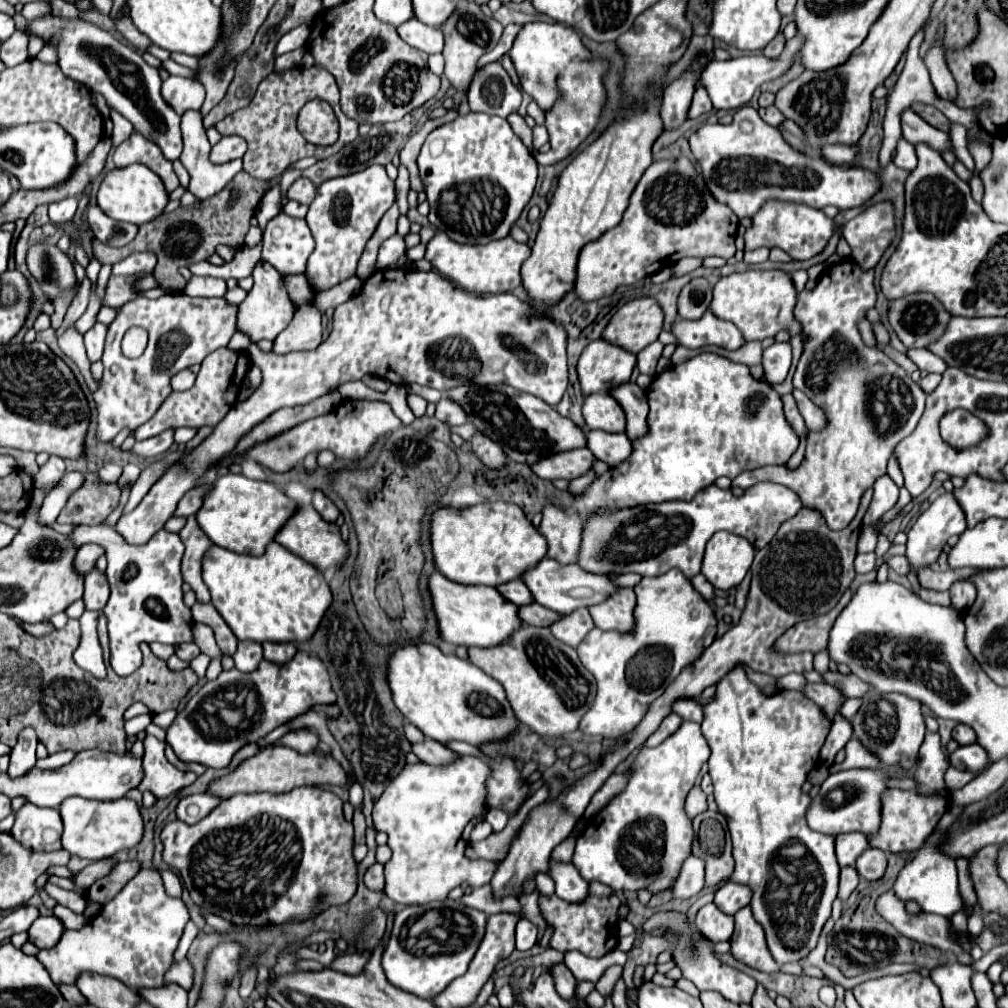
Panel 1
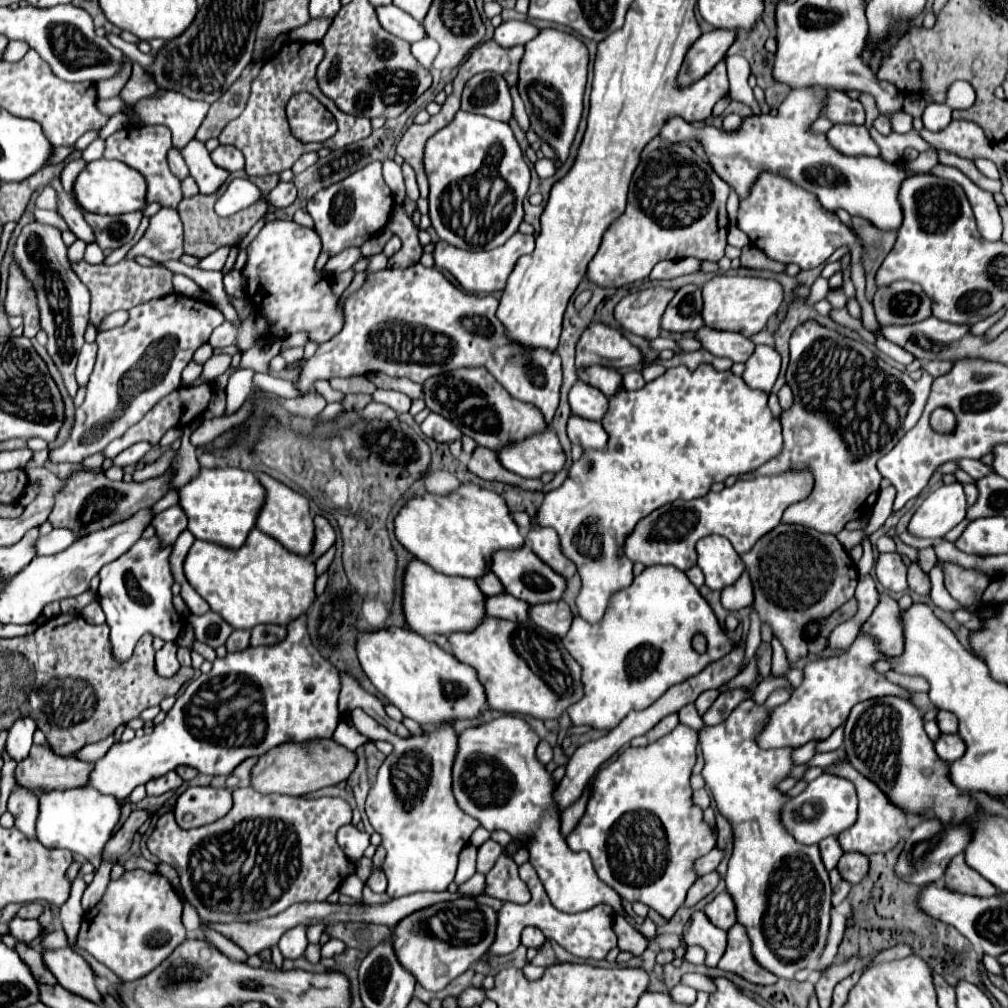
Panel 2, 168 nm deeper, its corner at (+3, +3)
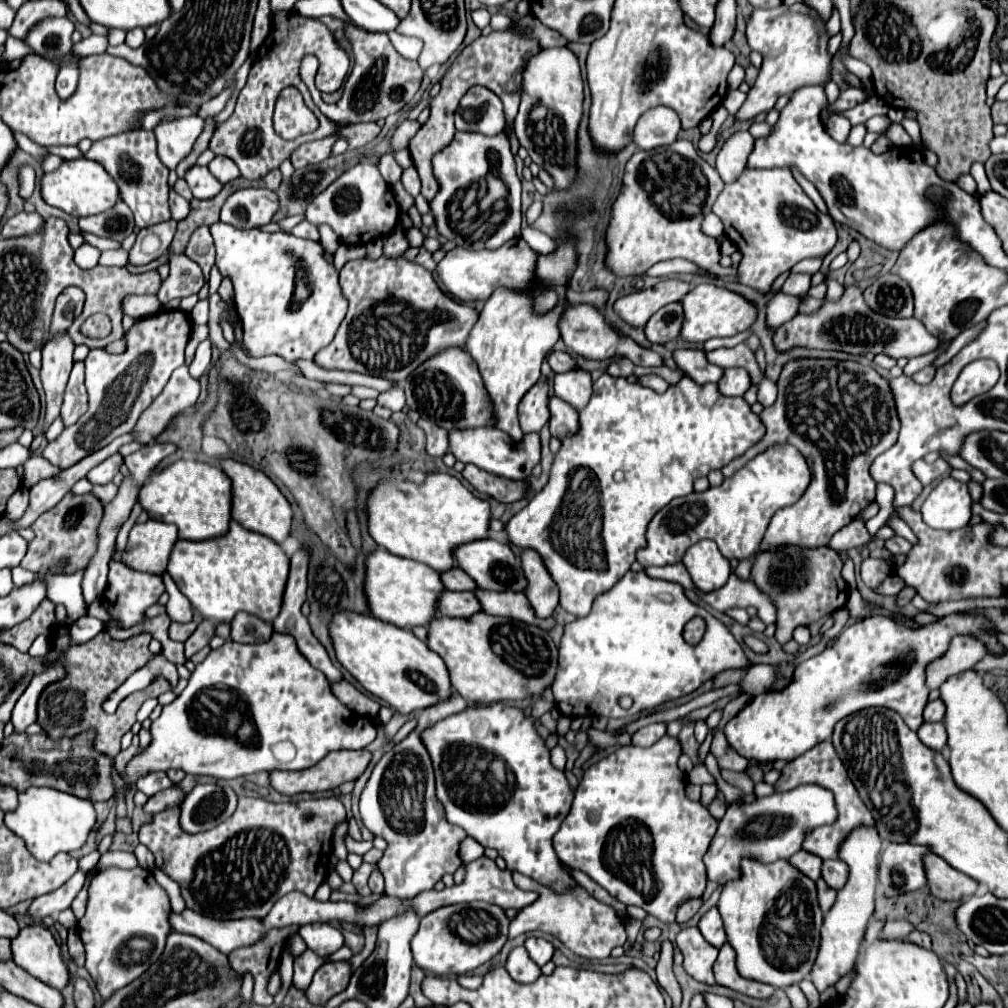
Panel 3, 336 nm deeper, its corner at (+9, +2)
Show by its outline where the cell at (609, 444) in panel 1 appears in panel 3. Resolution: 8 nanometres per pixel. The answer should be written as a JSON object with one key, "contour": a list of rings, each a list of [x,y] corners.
{"contour":[[[550,397],[548,411],[550,411],[550,433],[554,437],[562,439],[578,431],[578,411],[570,407],[566,401],[558,397]]]}

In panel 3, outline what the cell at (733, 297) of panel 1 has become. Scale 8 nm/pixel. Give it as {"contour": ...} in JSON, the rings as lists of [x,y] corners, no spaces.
{"contour":[[[704,283],[694,287],[684,299],[684,323],[680,329],[680,337],[688,343],[706,343],[712,337],[732,337],[736,333],[746,331],[756,321],[756,309],[752,303],[748,303],[744,297],[716,287],[712,283]]]}

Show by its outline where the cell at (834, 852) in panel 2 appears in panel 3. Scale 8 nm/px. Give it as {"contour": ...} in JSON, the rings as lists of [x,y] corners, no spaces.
{"contour":[[[798,851],[788,861],[790,861],[790,865],[794,865],[794,869],[804,873],[812,881],[816,881],[820,877],[820,867],[822,867],[822,859],[820,857],[814,857],[812,853],[806,853],[806,851]]]}

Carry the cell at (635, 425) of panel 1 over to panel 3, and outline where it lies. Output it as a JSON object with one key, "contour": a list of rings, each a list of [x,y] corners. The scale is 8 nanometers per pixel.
{"contour":[[[550,351],[550,353],[546,355],[546,361],[550,363],[550,367],[552,367],[554,373],[564,373],[564,371],[576,367],[574,359],[572,359],[566,351]]]}

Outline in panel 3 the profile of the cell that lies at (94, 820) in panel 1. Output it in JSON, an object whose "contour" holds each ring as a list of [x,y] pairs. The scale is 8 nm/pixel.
{"contour":[[[34,787],[22,791],[18,795],[18,807],[10,813],[4,813],[6,827],[26,843],[26,849],[38,861],[50,861],[56,853],[82,849],[88,833],[94,827],[94,821],[96,813],[92,801],[84,801],[50,787]]]}

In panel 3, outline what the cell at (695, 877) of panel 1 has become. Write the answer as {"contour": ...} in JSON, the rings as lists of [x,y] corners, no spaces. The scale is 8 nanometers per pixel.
{"contour":[[[800,785],[786,793],[774,793],[760,797],[752,803],[730,805],[726,815],[718,823],[718,831],[704,855],[708,867],[708,879],[724,885],[740,877],[740,861],[744,857],[770,863],[778,859],[788,859],[800,851],[804,841],[804,831],[820,825],[834,823],[838,811],[834,807],[834,795],[820,785]]]}

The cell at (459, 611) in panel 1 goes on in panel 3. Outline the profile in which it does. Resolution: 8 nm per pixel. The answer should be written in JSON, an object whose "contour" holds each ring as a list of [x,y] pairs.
{"contour":[[[378,547],[364,559],[366,579],[364,579],[364,597],[370,609],[370,615],[392,623],[400,629],[412,629],[416,625],[428,625],[436,617],[436,599],[444,585],[440,575],[412,559],[390,555],[386,549]]]}

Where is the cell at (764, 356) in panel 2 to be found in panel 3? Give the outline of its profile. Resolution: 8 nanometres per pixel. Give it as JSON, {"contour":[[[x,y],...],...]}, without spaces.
{"contour":[[[724,369],[718,389],[726,397],[742,397],[750,387],[750,375],[744,369]]]}

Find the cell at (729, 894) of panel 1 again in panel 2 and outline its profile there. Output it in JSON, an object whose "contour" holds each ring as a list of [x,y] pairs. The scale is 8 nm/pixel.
{"contour":[[[720,892],[712,902],[708,902],[704,912],[722,930],[728,930],[736,922],[736,906],[726,892]]]}

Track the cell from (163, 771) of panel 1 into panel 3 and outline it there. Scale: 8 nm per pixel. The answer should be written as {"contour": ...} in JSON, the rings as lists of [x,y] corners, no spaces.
{"contour":[[[146,773],[146,777],[142,777],[142,781],[136,781],[136,787],[146,793],[148,797],[156,795],[162,789],[172,787],[172,781],[166,777],[166,773]]]}

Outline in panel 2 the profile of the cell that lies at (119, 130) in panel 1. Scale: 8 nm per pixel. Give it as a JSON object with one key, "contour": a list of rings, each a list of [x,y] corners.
{"contour":[[[124,57],[124,66],[118,75],[109,80],[100,81],[97,84],[97,92],[99,98],[111,98],[118,95],[121,89],[129,80],[132,72],[132,61],[128,57]]]}

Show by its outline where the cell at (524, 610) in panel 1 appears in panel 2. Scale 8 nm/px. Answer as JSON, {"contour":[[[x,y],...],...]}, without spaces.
{"contour":[[[510,594],[486,598],[488,616],[496,616],[502,620],[528,620],[528,606],[530,606],[528,602],[516,600]]]}

